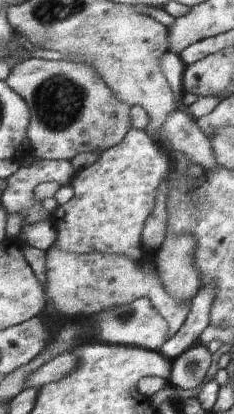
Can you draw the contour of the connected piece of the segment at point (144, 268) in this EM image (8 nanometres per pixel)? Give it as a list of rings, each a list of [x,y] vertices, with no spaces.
[[[141,246],[139,259],[127,259],[119,253],[98,253],[87,254],[69,253],[59,251],[57,247],[49,247],[46,252],[45,283],[51,303],[54,303],[57,314],[64,322],[71,323],[75,319],[91,318],[99,311],[109,309],[111,305],[130,303],[135,299],[147,297],[153,308],[165,319],[167,323],[167,339],[169,341],[185,323],[191,303],[183,303],[175,297],[171,297],[157,273],[157,265],[154,261],[155,252]]]

